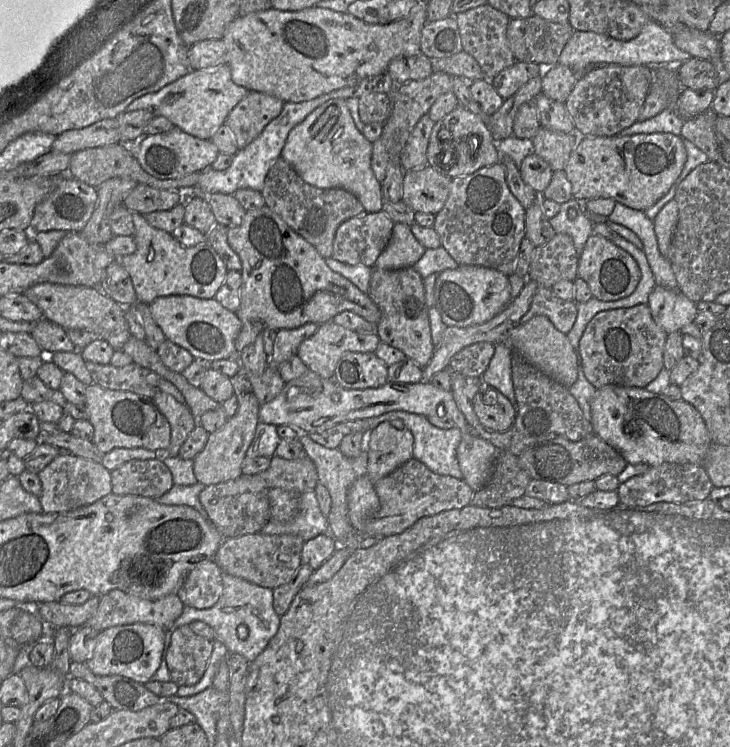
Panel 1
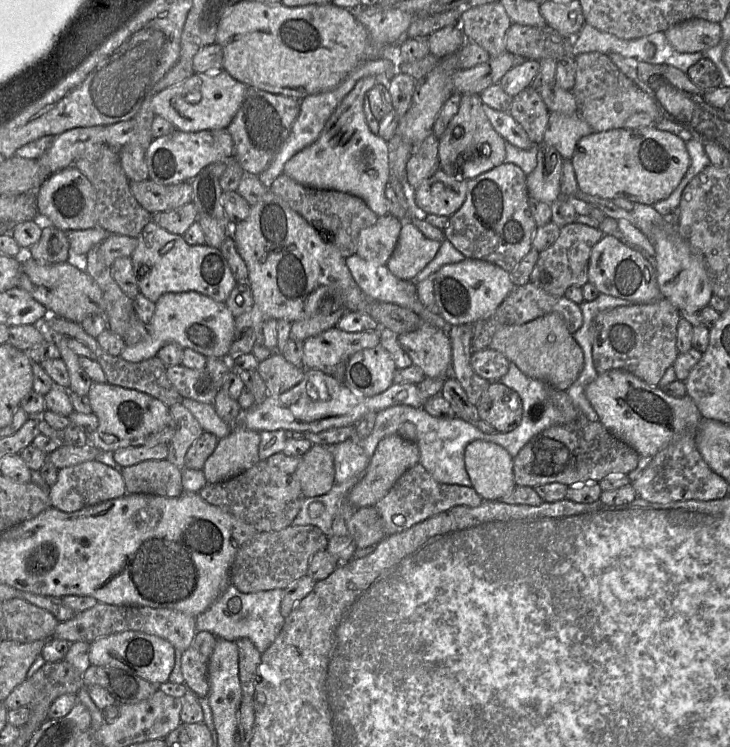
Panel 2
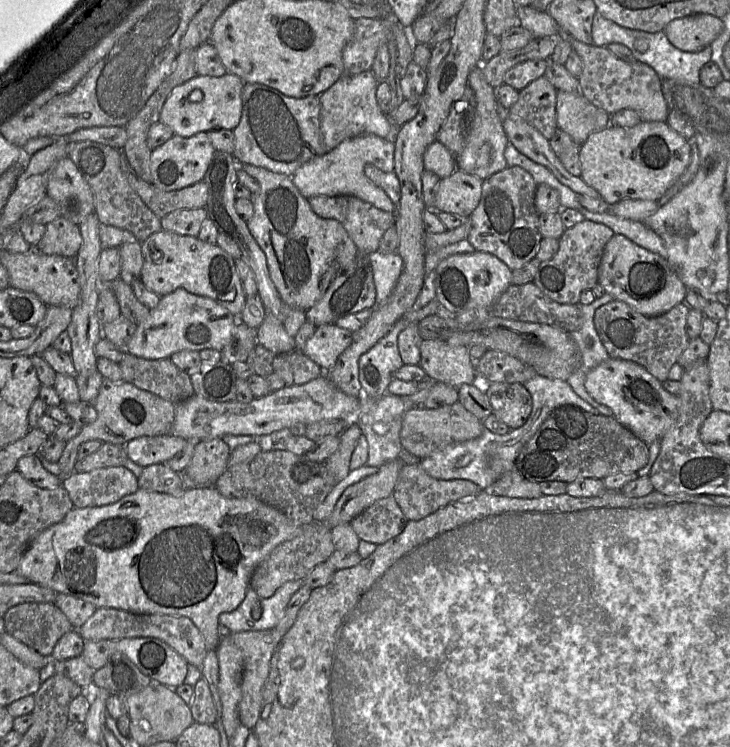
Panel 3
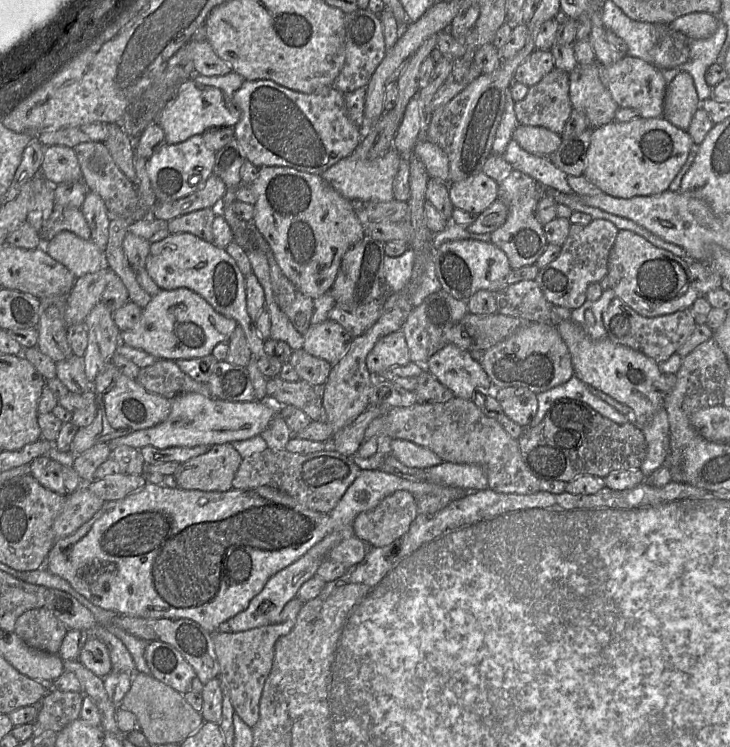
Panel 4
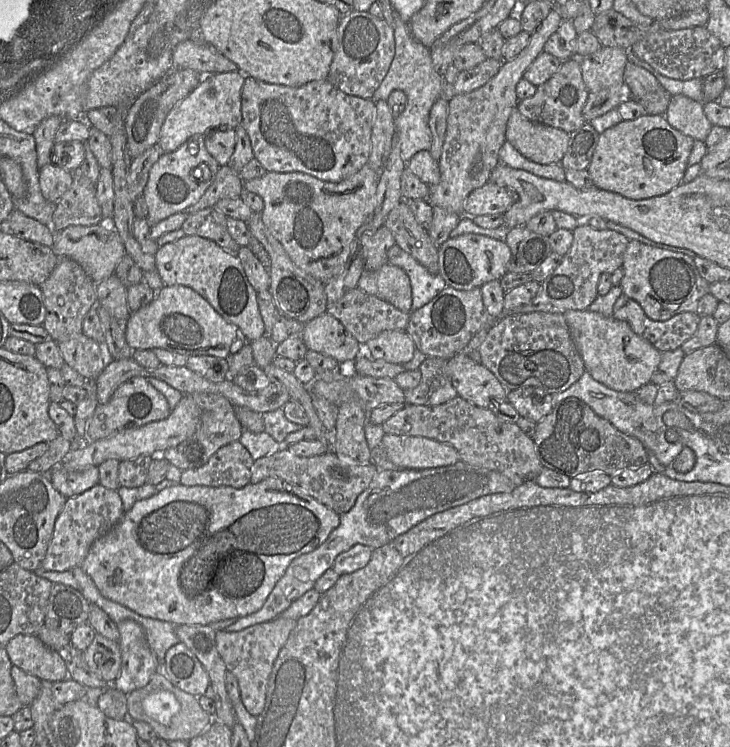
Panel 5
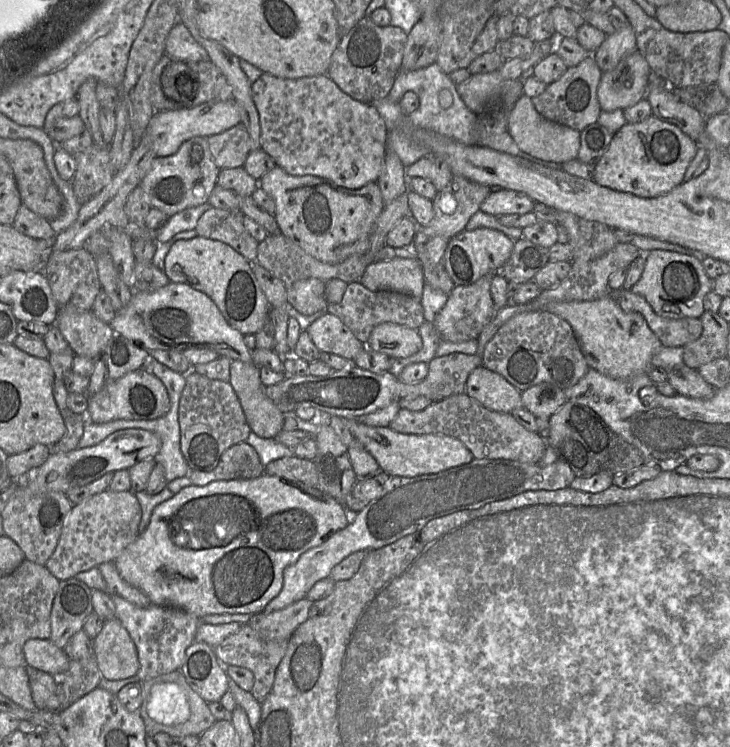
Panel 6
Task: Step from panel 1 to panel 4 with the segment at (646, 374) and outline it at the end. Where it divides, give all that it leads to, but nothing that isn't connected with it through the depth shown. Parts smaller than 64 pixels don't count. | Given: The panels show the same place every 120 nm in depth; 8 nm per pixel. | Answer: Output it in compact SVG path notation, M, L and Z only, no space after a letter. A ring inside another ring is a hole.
M617 297L604 310L602 320L609 340L641 352L658 364L667 361L677 353L696 327L690 309L679 310L665 316L647 318L635 312Z

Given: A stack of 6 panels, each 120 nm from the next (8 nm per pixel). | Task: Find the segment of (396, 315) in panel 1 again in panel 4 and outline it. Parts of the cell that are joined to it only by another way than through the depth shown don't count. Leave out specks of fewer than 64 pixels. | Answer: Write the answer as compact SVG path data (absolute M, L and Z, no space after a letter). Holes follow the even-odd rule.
M448 343L433 354L424 369L450 389L456 398L471 400L477 390L491 390L492 383L470 352Z

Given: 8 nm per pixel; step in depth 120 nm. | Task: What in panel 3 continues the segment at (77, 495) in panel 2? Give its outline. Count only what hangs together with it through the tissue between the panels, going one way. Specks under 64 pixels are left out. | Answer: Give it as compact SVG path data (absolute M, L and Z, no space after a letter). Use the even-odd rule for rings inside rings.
M124 466L97 468L88 472L74 471L62 478L61 487L68 492L76 508L112 504L139 489L138 477Z

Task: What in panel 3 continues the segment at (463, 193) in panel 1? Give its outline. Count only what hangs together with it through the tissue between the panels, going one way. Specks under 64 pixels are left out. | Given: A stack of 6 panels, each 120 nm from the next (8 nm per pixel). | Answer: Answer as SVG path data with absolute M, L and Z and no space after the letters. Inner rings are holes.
M507 166L483 180L480 201L469 216L471 230L467 240L475 251L496 256L512 271L536 257L543 238L535 208L536 188L533 177L519 166Z

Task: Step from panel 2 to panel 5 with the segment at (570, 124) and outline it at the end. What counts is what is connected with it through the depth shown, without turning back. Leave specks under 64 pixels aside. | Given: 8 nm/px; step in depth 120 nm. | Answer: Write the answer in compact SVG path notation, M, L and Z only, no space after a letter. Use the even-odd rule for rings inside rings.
M604 46L580 59L582 78L588 92L598 92L622 84L623 72L629 60L629 51Z

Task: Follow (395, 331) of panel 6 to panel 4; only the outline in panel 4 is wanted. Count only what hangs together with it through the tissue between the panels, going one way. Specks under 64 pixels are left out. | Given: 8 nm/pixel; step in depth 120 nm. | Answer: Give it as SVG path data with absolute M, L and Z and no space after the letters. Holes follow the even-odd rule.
M399 330L379 339L368 354L366 366L376 377L394 366L405 366L411 362L409 348L404 333Z

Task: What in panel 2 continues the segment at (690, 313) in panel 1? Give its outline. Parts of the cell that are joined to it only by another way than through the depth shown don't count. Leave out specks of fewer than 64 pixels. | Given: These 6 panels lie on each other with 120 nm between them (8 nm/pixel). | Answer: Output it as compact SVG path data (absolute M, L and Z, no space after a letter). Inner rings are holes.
M581 191L574 194L581 199L598 208L606 216L613 219L624 219L639 229L655 249L656 257L656 279L662 298L668 300L680 312L700 312L708 305L713 296L712 285L708 277L706 264L703 256L692 249L690 244L684 240L677 230L677 211L665 215L662 223L651 223L637 217L632 211L627 211L616 206L612 200L592 196Z

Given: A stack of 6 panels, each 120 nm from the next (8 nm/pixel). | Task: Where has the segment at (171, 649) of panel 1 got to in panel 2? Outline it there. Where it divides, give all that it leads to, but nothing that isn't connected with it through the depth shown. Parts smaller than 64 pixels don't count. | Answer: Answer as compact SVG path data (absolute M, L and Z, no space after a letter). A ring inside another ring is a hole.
M191 646L181 653L181 671L184 683L198 697L208 696L209 660L209 656L203 656Z

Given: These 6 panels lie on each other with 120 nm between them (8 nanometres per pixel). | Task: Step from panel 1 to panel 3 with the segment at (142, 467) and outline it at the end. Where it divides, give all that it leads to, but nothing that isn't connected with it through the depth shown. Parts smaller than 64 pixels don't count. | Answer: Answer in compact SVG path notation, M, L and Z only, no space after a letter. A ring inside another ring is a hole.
M166 463L151 464L143 467L138 476L140 489L176 494L184 490L180 473L171 469Z

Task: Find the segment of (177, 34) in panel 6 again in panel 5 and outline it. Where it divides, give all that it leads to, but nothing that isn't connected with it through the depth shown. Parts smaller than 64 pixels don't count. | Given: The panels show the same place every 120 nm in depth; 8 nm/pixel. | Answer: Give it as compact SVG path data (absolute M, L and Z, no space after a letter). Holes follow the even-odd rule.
M199 40L179 43L172 55L173 67L189 68L202 75L235 72L238 67L209 44Z

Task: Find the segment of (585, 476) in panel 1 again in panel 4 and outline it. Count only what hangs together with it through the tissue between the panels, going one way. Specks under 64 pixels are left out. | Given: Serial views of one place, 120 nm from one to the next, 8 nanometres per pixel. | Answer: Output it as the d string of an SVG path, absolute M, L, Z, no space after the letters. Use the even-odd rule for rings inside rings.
M572 399L555 402L541 423L525 428L518 443L523 461L538 479L567 483L580 476L605 478L615 471L637 470L647 455L646 438L637 425L618 424Z

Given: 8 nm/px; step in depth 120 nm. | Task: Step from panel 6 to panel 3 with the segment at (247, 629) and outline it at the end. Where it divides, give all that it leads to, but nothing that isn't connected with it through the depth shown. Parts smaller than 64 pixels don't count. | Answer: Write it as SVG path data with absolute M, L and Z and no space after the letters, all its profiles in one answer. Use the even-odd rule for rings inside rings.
M305 582L290 598L285 613L279 623L268 630L250 630L231 633L234 643L242 650L244 658L244 669L241 682L241 700L239 702L240 724L253 730L255 727L262 705L262 691L270 671L271 658L280 644L284 635L294 624L301 607L306 603L312 588Z

